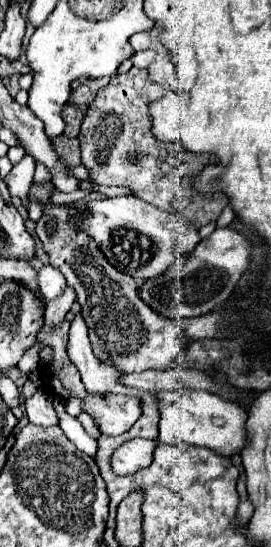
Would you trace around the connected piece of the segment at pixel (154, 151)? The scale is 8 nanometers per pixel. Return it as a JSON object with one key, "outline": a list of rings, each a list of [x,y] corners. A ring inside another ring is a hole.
{"outline":[[[131,68],[127,74],[115,74],[109,82],[109,86],[101,88],[95,96],[95,100],[89,104],[87,114],[83,118],[81,126],[81,164],[90,172],[90,178],[97,186],[119,186],[119,188],[129,188],[135,196],[141,200],[149,202],[151,206],[163,210],[163,212],[173,212],[173,198],[175,198],[175,180],[177,180],[177,214],[195,214],[195,226],[201,228],[203,224],[215,222],[225,208],[227,200],[223,196],[215,196],[213,200],[201,198],[201,194],[193,192],[191,188],[191,178],[209,162],[213,162],[211,156],[193,156],[181,148],[181,144],[161,144],[159,140],[153,140],[151,134],[151,118],[147,114],[147,104],[155,98],[161,98],[163,88],[155,82],[149,80],[147,70]],[[135,154],[137,158],[131,162],[129,156]]]}

